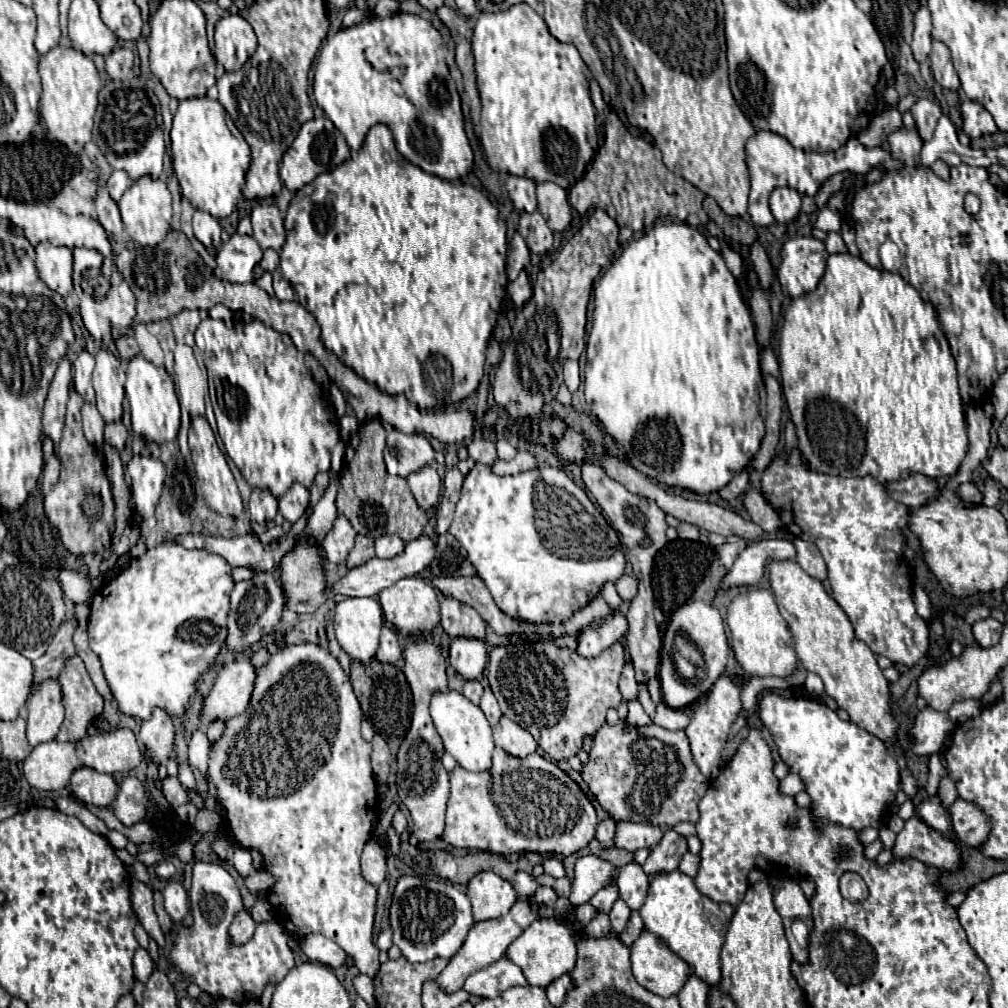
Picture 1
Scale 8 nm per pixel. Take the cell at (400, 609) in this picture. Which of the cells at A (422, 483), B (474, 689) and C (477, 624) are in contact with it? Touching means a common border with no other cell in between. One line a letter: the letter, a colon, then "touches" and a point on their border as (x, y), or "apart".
A: apart
B: apart
C: touches (439, 610)

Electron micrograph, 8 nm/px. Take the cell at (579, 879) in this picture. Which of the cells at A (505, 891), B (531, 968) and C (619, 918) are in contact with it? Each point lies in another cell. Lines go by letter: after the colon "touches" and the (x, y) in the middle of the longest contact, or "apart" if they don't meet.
A: apart
B: touches (581, 904)
C: apart

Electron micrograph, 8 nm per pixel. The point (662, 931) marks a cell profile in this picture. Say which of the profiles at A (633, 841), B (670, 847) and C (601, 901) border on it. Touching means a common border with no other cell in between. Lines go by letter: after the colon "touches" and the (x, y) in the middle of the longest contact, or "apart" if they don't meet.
A: apart
B: touches (663, 872)
C: apart

